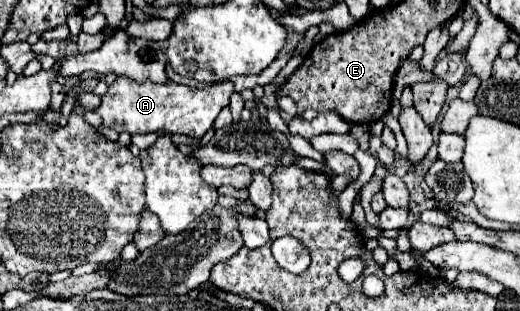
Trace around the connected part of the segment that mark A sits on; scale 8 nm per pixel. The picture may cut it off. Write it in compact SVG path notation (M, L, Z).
M118 78L108 92L102 96L100 106L94 110L102 118L102 126L130 134L186 134L186 136L204 136L218 112L228 106L230 94L234 92L234 84L224 80L208 88L188 88L182 84L166 82L166 84L152 84L152 82L132 82L128 78Z

